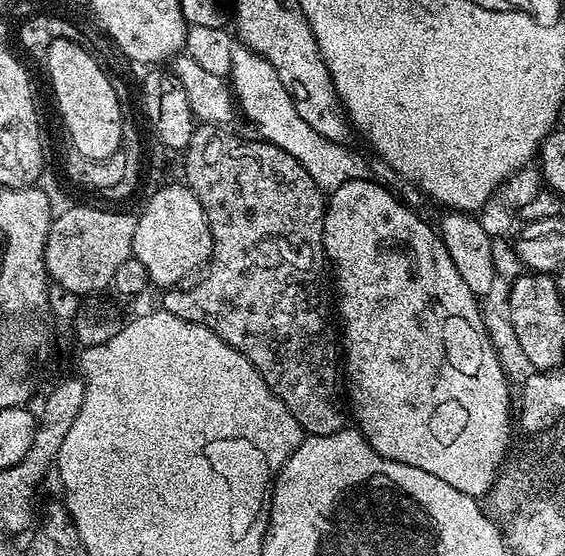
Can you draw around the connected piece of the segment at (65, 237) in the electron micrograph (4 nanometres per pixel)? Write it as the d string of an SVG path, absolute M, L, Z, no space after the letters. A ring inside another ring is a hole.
M73 206L70 210L65 210L54 217L53 222L49 225L49 235L47 236L47 244L45 245L45 272L49 275L54 283L57 282L69 294L89 294L85 296L97 296L100 290L109 290L113 284L113 277L115 272L118 271L122 263L128 258L133 257L133 237L135 236L135 224L137 223L136 217L131 213L120 214L117 210L96 210L93 206Z

